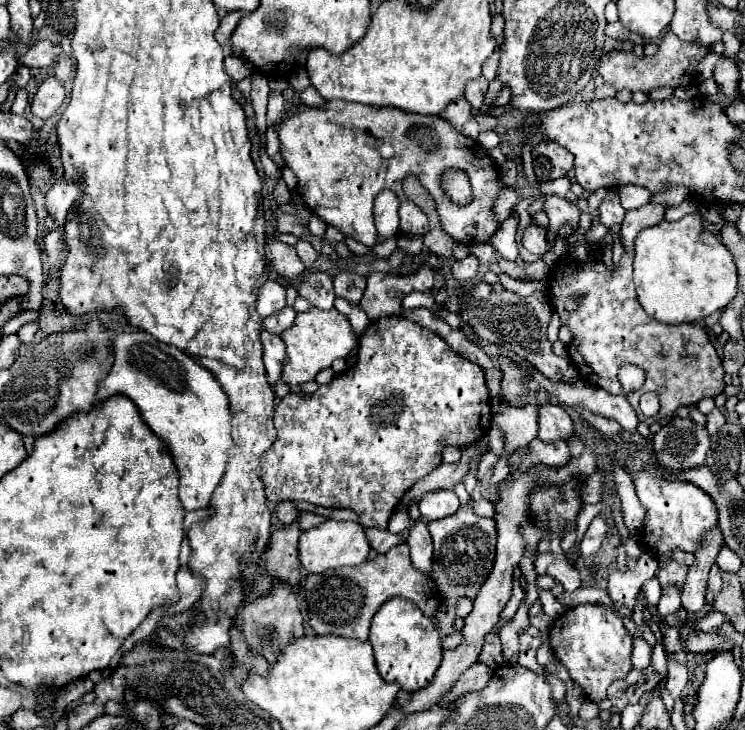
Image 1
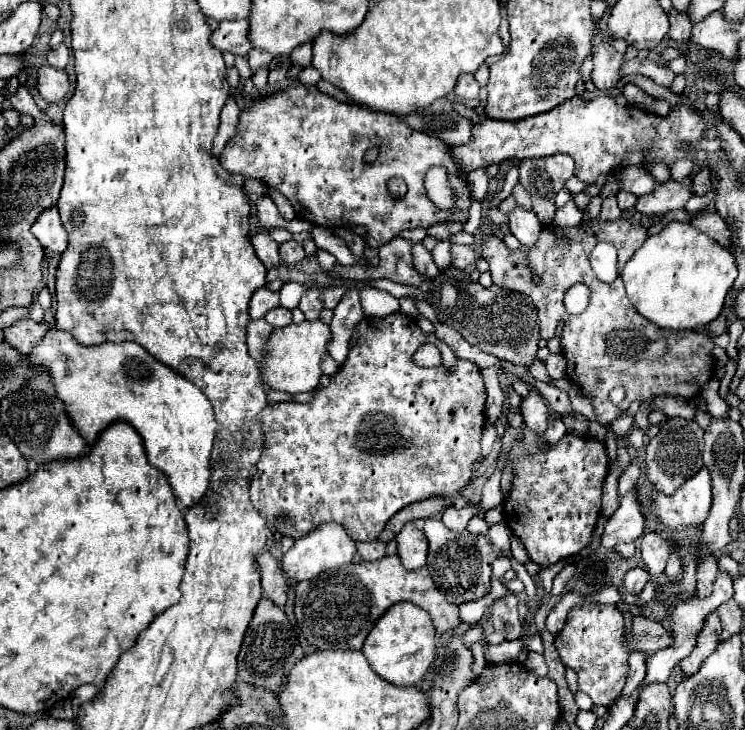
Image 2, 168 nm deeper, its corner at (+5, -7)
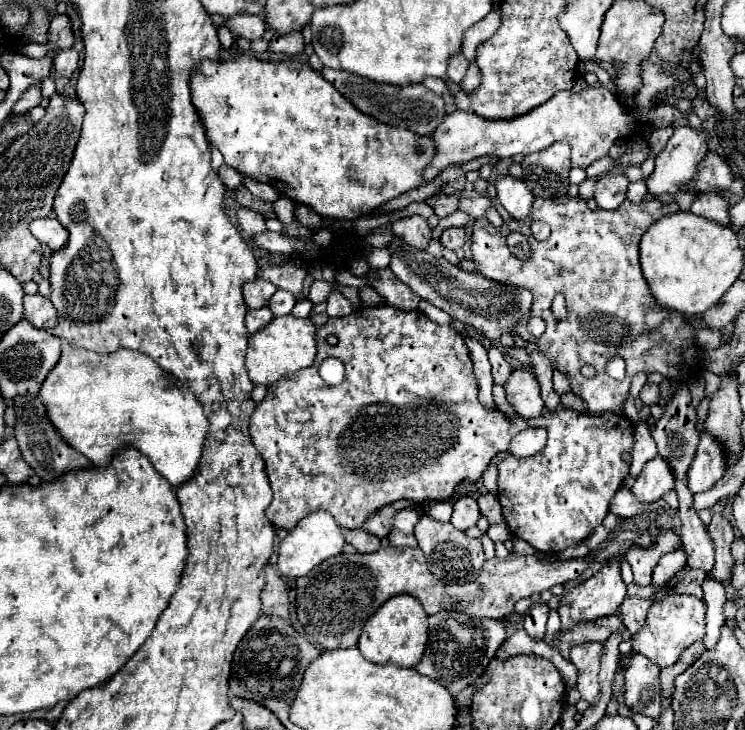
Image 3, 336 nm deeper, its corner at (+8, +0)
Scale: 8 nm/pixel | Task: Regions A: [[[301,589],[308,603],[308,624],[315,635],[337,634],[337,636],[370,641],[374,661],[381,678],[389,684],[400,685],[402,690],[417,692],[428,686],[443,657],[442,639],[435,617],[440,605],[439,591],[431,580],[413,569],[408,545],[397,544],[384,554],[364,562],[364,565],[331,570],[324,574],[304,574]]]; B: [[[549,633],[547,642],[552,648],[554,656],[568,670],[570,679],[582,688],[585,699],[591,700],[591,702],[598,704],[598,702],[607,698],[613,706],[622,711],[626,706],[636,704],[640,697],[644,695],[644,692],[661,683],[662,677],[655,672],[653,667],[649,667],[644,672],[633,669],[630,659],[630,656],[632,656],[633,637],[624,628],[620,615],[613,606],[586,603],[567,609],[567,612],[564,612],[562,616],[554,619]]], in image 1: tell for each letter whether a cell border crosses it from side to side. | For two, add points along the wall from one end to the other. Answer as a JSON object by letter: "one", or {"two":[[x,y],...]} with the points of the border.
{"A":{"two":[[434,621],[408,599],[396,596],[388,599],[373,614],[368,631],[368,640]]},"B":{"two":[[633,669],[624,677],[616,680],[606,690],[607,697]]}}

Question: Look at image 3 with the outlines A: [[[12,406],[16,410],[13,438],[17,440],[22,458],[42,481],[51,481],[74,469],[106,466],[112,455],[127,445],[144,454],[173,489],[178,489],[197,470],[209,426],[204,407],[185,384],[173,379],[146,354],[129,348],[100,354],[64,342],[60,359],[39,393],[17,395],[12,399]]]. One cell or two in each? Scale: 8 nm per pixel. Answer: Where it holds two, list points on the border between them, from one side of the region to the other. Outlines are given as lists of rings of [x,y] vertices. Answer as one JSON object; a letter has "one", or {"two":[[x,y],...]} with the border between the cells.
{"A":{"two":[[39,393],[53,427],[93,464]]}}

